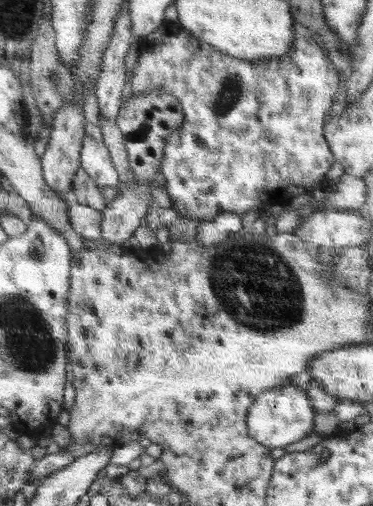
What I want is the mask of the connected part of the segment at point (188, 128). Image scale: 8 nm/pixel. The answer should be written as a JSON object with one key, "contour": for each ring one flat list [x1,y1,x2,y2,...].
{"contour":[[164,22,157,27,151,34,140,40,139,57,135,69,133,69,133,78,127,86,130,96,138,96,142,92,155,90,156,87,165,92,172,93,173,96,181,96,181,104,185,104,185,128,181,128,179,134,173,134,165,146,165,159,163,160,162,187,167,191,171,199,171,209,177,211,180,218,187,217,195,221,213,221,221,213,245,214,251,209,263,210,269,205,284,206,284,202,290,202,293,198,302,194,309,194,317,186,320,186,325,179,327,172,333,166,332,150,329,150,325,137,323,136,323,122,325,122,325,112,333,106,333,96,339,88,339,74,333,72,331,61,324,57,322,49,313,37,303,37,297,39,292,44,292,51,289,55,283,55,277,59,257,59,254,61,237,59,229,56,229,52,221,52,208,42,202,41,199,37,193,36,187,29,177,30,171,34,169,22]]}

